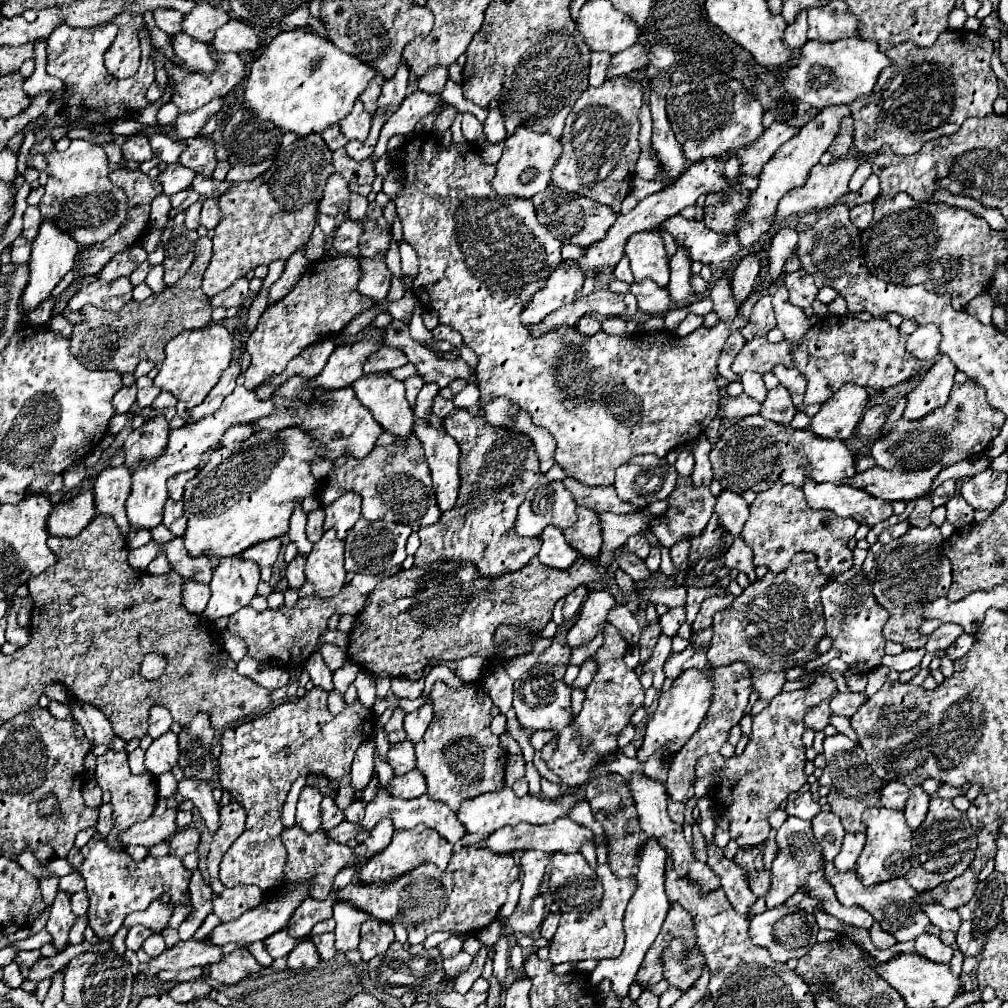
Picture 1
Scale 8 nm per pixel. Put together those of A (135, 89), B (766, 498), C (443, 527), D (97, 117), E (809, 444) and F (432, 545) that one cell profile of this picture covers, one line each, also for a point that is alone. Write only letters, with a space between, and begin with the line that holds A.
A D
B
C F
E

